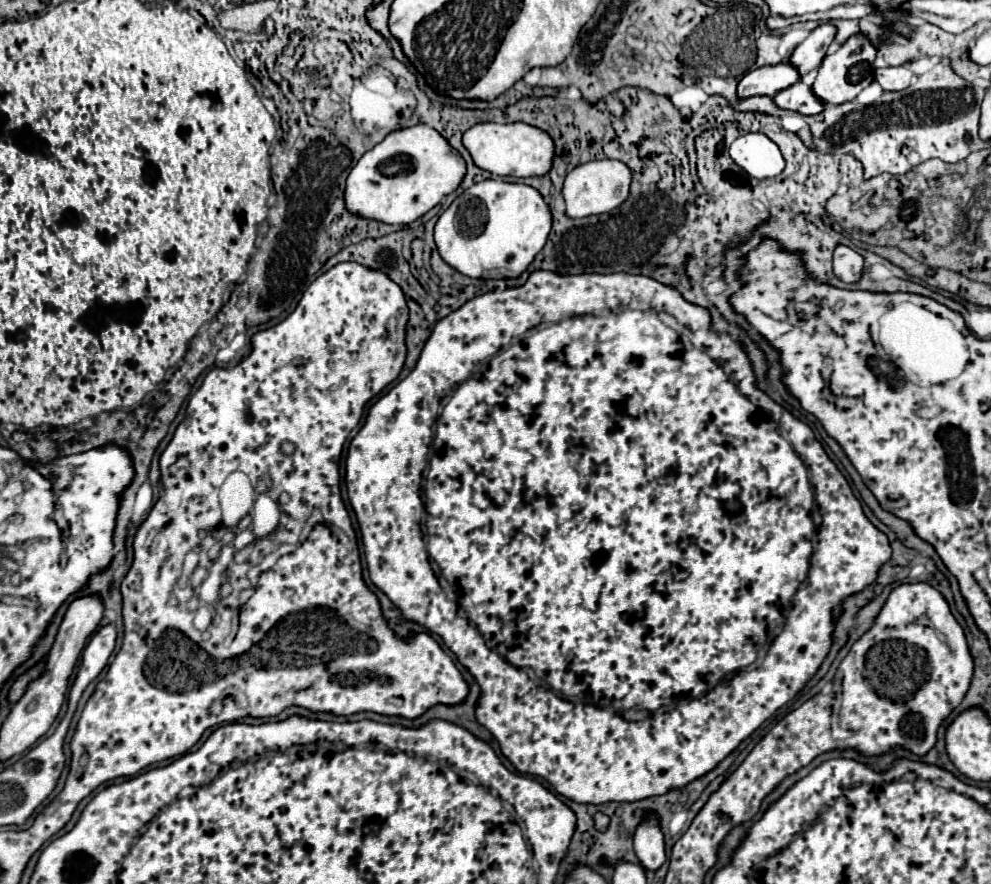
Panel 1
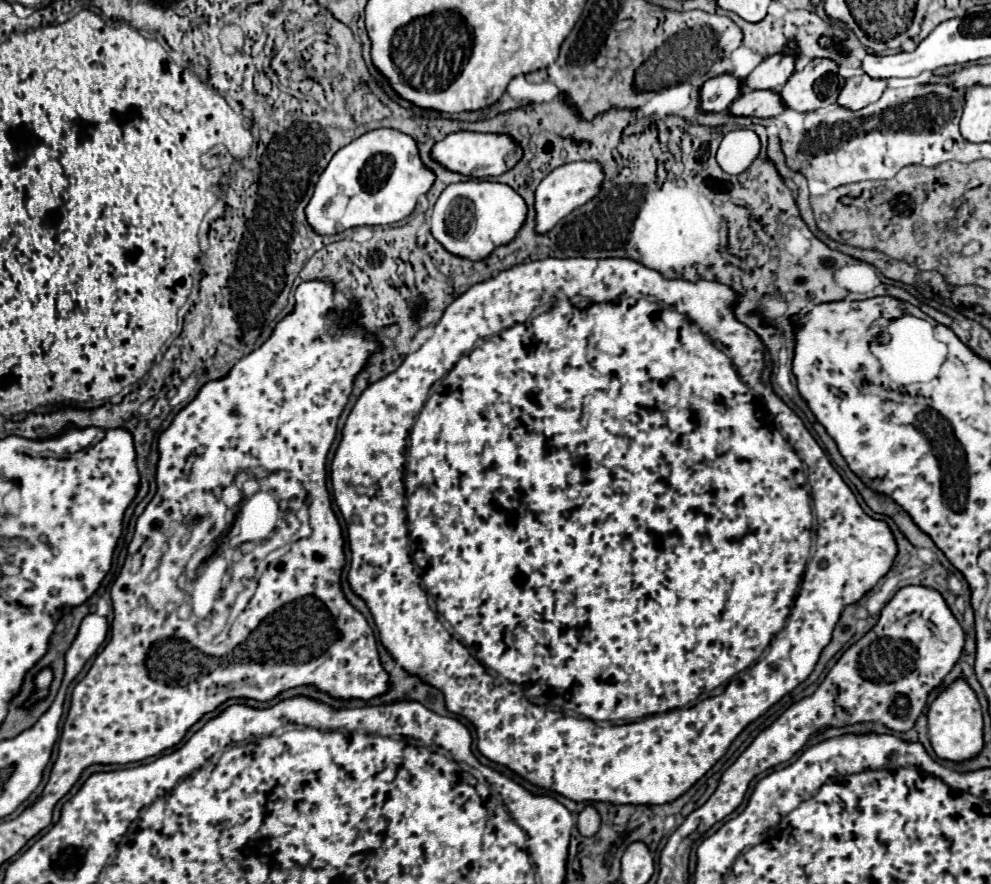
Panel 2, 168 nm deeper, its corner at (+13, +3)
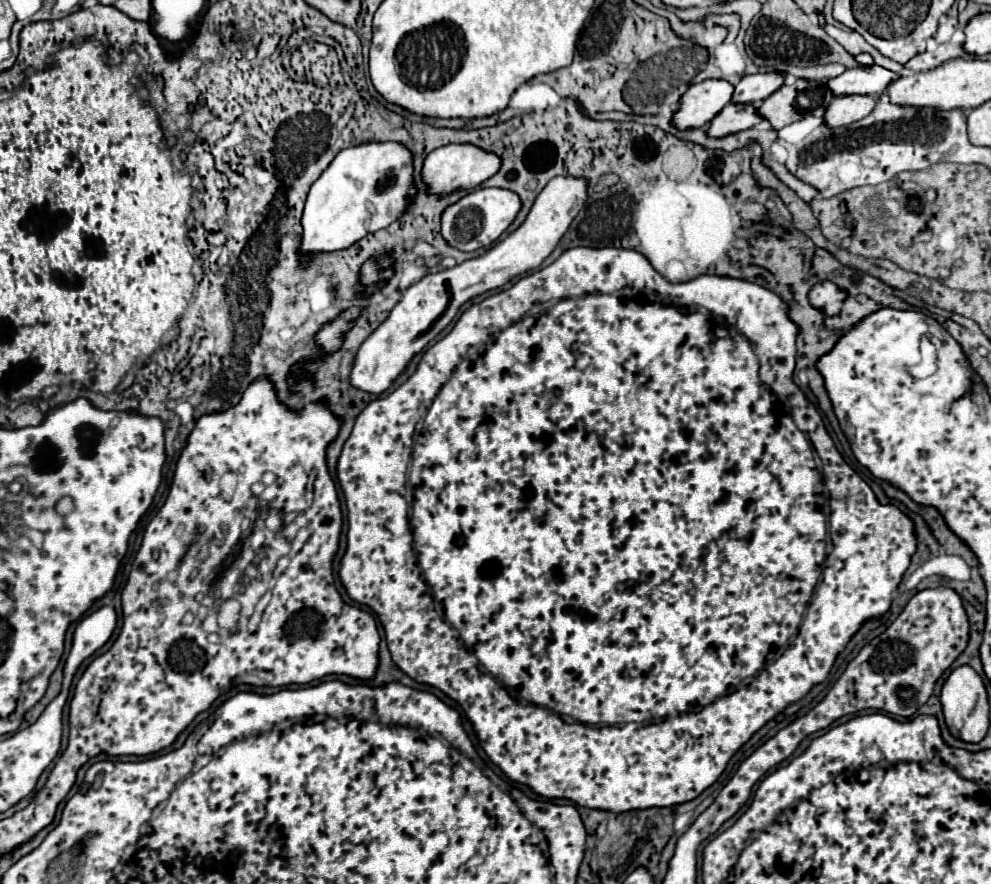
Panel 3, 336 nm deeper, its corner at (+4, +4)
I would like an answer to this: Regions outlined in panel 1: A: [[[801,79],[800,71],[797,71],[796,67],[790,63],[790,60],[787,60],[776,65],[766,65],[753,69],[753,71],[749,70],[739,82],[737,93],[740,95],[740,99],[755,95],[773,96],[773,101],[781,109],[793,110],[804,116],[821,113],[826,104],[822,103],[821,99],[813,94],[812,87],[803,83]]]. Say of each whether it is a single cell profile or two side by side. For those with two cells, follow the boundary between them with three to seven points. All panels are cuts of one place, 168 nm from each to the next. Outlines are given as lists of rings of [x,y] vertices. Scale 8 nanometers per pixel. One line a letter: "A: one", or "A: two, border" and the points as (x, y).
A: two, border (800, 81), (798, 80), (778, 91), (774, 96)

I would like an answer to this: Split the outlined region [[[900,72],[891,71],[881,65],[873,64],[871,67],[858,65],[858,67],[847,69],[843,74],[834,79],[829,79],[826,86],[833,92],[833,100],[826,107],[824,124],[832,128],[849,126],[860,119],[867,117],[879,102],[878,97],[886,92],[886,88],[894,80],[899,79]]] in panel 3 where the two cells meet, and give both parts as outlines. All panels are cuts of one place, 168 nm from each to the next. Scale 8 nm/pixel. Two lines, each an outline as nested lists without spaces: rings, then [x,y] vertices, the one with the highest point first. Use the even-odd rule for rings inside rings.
[[[877,64],[871,67],[858,65],[845,70],[834,79],[829,79],[826,86],[833,92],[833,96],[861,94],[879,97],[886,92],[890,83],[899,79],[900,74]]]
[[[840,95],[834,96],[826,107],[824,124],[832,128],[849,126],[867,117],[879,102],[876,95]]]

